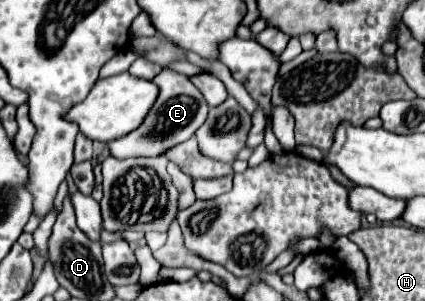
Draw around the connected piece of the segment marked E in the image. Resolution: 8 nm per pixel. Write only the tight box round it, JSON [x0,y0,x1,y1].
[109,69,207,159]

